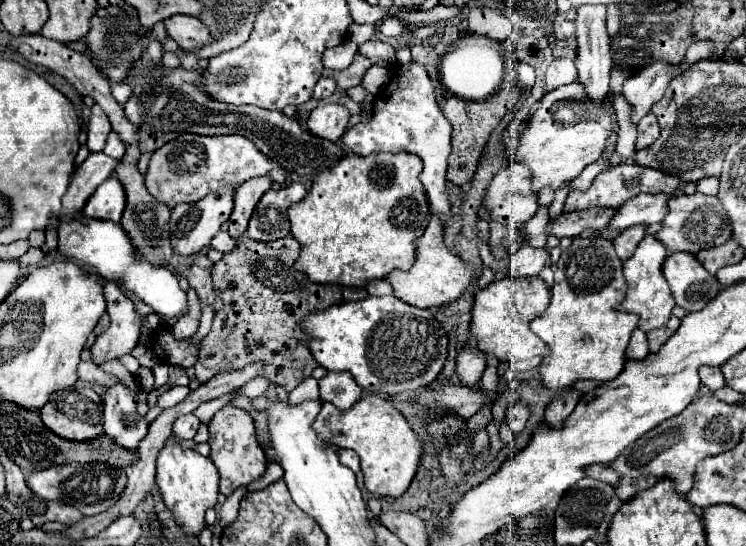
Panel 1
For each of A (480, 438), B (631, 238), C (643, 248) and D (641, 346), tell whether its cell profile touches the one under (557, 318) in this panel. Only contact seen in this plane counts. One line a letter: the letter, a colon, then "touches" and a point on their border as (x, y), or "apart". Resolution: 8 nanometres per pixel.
A: apart
B: touches (615, 252)
C: touches (623, 296)
D: touches (628, 343)

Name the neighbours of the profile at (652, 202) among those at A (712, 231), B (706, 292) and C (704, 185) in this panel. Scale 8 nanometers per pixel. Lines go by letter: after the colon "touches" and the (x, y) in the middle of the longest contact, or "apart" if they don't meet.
A: touches (666, 208)
B: apart
C: apart

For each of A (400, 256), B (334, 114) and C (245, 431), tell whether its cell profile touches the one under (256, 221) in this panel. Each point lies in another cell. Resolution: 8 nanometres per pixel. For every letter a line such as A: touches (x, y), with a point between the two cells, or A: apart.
A: touches (287, 212)
B: apart
C: apart

